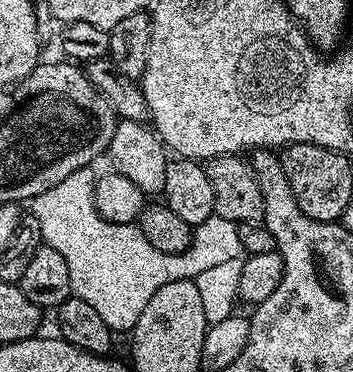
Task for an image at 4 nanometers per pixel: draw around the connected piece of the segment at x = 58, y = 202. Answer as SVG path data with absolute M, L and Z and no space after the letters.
M91 167L74 170L58 186L50 186L42 194L38 194L30 201L30 215L38 218L38 226L42 230L42 241L45 245L58 250L66 260L66 267L70 274L71 295L82 298L94 311L101 316L102 322L112 328L113 333L131 333L132 327L138 322L138 316L150 301L154 292L168 282L179 279L195 281L198 276L214 273L214 266L233 261L245 255L240 237L241 225L230 222L226 218L212 215L206 222L195 225L189 248L182 253L163 253L156 250L140 232L136 224L115 224L106 222L102 214L94 206L94 192L97 173Z

